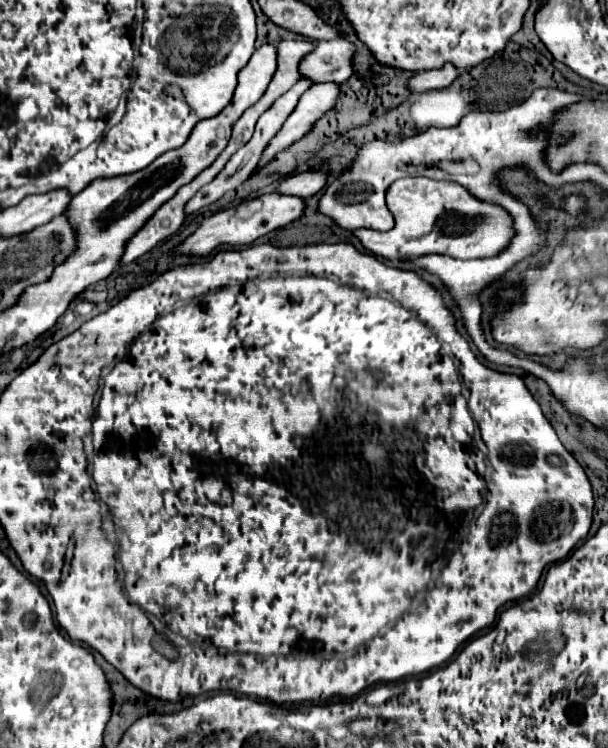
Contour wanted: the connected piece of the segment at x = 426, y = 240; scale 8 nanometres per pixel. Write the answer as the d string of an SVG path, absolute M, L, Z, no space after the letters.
M404 177L400 181L394 181L394 185L388 189L386 204L395 221L394 229L380 232L371 229L358 229L354 235L362 241L362 245L388 261L412 261L416 257L424 255L446 255L456 259L484 259L494 257L496 253L504 251L512 237L516 235L514 219L512 215L498 203L488 203L478 199L476 195L468 193L460 183L454 181L434 181L428 177Z

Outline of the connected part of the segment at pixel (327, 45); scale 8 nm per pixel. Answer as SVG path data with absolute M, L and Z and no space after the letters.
M348 39L320 41L316 49L300 61L300 73L314 83L344 83L352 77L352 49L356 49L356 45Z

